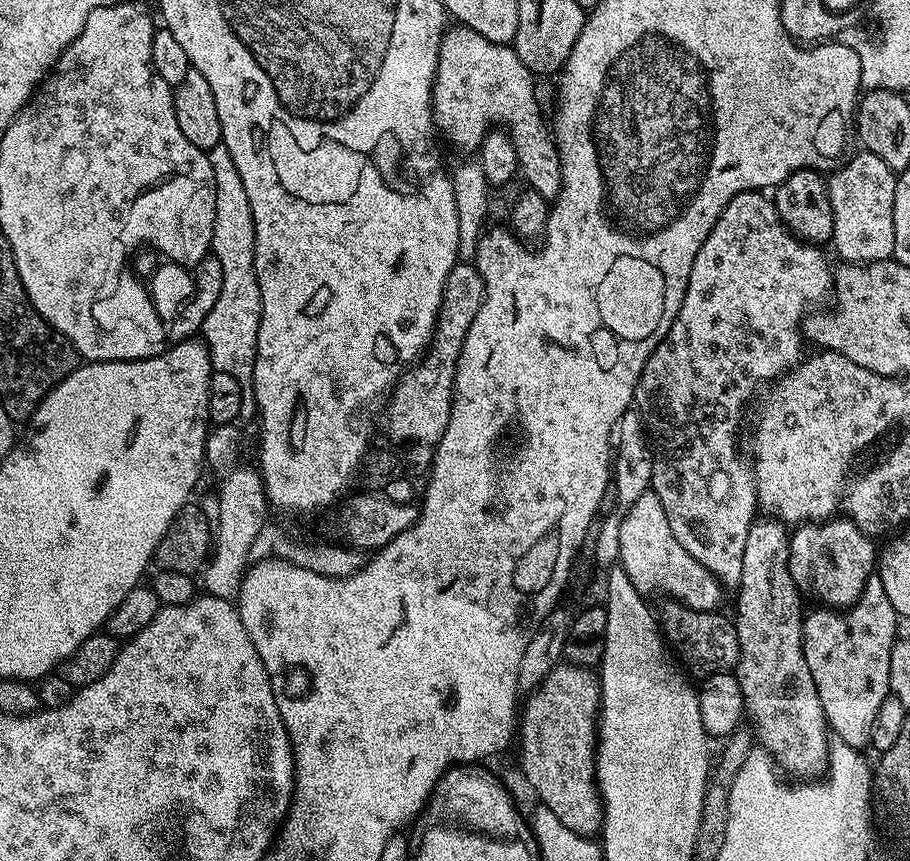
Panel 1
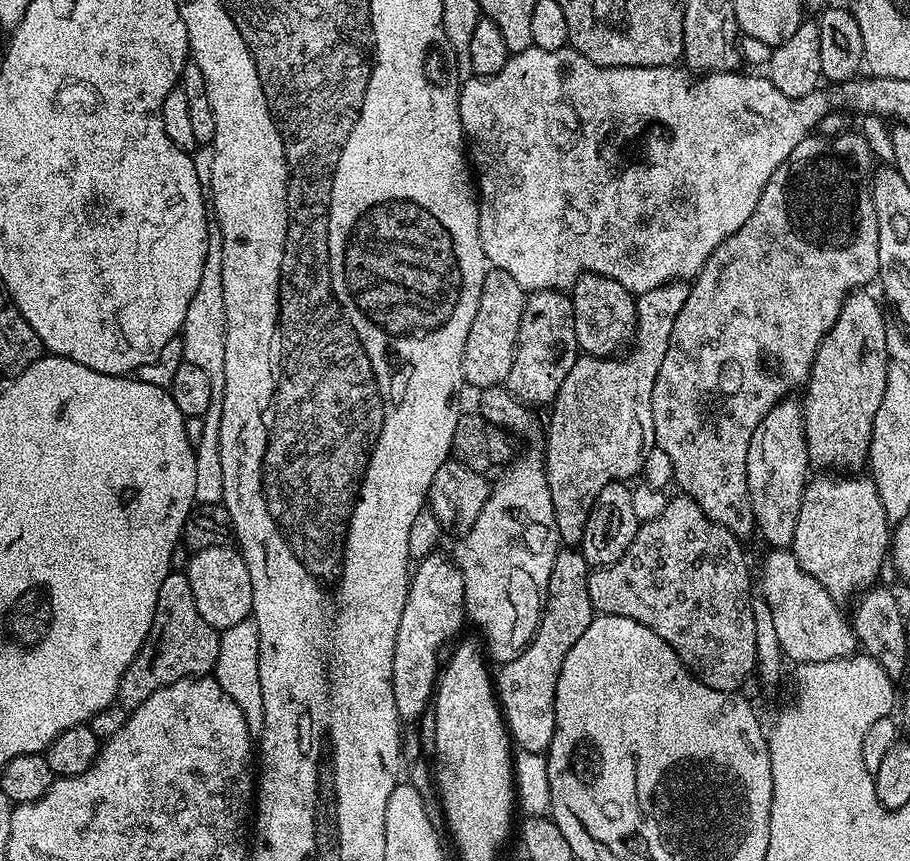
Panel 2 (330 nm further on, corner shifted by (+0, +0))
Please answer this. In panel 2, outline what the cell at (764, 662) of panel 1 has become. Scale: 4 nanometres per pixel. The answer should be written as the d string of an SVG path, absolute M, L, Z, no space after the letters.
M785 398L768 411L762 422L758 422L750 438L750 450L746 450L750 506L754 510L759 535L764 535L765 542L772 548L788 548L792 543L794 526L798 526L802 494L810 479L808 468L810 461L804 433L804 409L792 398Z

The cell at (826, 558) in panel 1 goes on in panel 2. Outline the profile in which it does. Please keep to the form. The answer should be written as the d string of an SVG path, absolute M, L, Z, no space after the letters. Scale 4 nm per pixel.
M853 290L849 292L842 306L842 314L838 314L838 322L818 346L816 357L812 363L812 373L808 375L806 393L808 397L802 400L804 409L804 433L808 458L820 470L836 470L832 468L856 468L867 461L872 447L872 422L878 414L878 406L882 403L886 391L887 366L889 364L886 350L886 330L889 321L884 320L884 312L880 309L881 301L868 293L868 290Z

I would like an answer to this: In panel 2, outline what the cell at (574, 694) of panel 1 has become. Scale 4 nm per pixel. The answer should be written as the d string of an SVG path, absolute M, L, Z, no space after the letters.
M568 546L557 552L554 558L554 570L550 570L548 579L548 595L544 597L544 610L540 614L540 625L532 635L532 641L522 649L518 658L501 663L500 673L495 673L494 687L496 698L502 709L505 725L511 743L519 751L547 753L556 729L556 687L562 670L562 662L566 662L566 654L570 654L570 646L582 638L586 626L590 626L594 609L588 593L588 577L590 566L586 558L575 547Z

